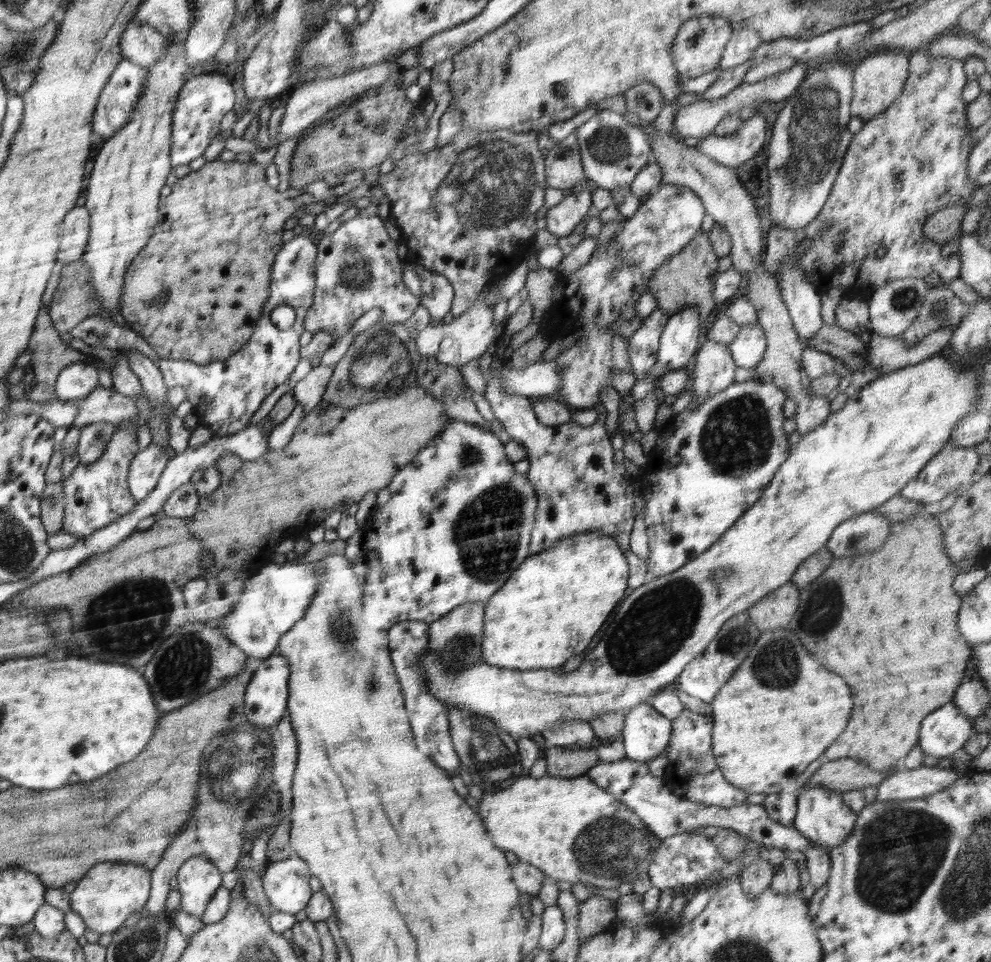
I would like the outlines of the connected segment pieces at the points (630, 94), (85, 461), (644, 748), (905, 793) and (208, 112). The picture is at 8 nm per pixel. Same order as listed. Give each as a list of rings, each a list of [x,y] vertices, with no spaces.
[[[650,82],[628,88],[623,96],[626,98],[628,111],[636,113],[644,125],[651,124],[658,117],[663,105],[666,104],[659,88]]]
[[[94,422],[80,428],[78,447],[75,449],[80,457],[80,465],[91,466],[98,462],[116,429],[117,426],[111,422]]]
[[[648,702],[626,711],[622,741],[625,756],[646,763],[658,757],[669,746],[671,721]]]
[[[921,765],[913,769],[900,766],[877,786],[875,802],[924,798],[952,785],[962,776],[952,768],[942,769],[937,765]]]
[[[223,69],[222,74],[190,76],[188,81],[184,82],[175,101],[171,119],[170,162],[172,167],[190,164],[192,160],[204,154],[216,135],[222,134],[220,130],[222,119],[233,110],[235,104],[231,79],[224,78]]]

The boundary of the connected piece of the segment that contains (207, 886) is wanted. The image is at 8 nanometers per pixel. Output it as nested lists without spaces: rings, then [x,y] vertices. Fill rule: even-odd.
[[[192,856],[180,866],[177,889],[181,894],[179,910],[190,916],[202,918],[204,908],[222,886],[221,872],[204,856]]]

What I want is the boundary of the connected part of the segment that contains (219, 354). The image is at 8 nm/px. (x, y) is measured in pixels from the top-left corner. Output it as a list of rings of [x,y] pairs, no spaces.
[[[216,160],[206,163],[197,171],[190,171],[170,187],[167,197],[161,199],[152,242],[147,242],[148,250],[144,250],[144,254],[140,254],[140,258],[136,258],[136,262],[132,262],[132,270],[128,270],[128,282],[124,282],[122,309],[119,311],[122,320],[132,327],[132,331],[140,334],[148,346],[153,348],[152,355],[155,358],[186,360],[204,365],[231,357],[250,340],[254,328],[262,316],[262,306],[266,304],[268,296],[270,296],[272,264],[285,243],[282,241],[282,233],[285,230],[286,221],[292,215],[298,214],[299,208],[300,206],[296,202],[288,199],[284,189],[272,188],[265,182],[265,168],[255,161],[244,163],[236,160],[232,162]]]

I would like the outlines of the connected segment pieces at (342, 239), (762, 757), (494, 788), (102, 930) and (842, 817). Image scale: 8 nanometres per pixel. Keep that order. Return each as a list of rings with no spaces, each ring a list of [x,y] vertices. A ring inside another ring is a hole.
[[[356,215],[353,219],[342,222],[339,228],[331,233],[326,234],[318,242],[318,255],[314,261],[316,273],[316,288],[314,290],[313,302],[304,317],[304,329],[309,332],[310,336],[322,330],[332,333],[338,333],[339,338],[347,333],[354,322],[368,310],[380,308],[382,315],[379,322],[386,325],[395,325],[409,323],[412,314],[420,304],[420,300],[406,288],[403,283],[402,274],[407,267],[397,256],[397,243],[386,232],[384,220],[379,216],[362,216]]]
[[[786,627],[762,632],[746,660],[742,661],[710,703],[714,718],[711,749],[716,764],[728,782],[748,795],[769,795],[791,789],[808,765],[822,756],[824,750],[844,732],[850,720],[852,698],[848,684],[806,654],[800,640],[792,634]]]
[[[445,705],[449,719],[450,737],[452,737],[452,745],[460,757],[462,764],[468,768],[468,772],[472,777],[472,784],[479,786],[484,793],[498,792],[512,786],[514,782],[521,777],[520,772],[524,770],[522,766],[520,755],[518,752],[517,738],[498,729],[489,719],[474,714],[469,714],[466,710],[460,710],[460,706]]]
[[[104,862],[104,864],[96,866],[96,870],[92,870],[92,874],[88,874],[88,878],[82,878],[71,892],[71,910],[82,916],[84,924],[88,929],[102,935],[106,934],[106,932],[118,931],[118,928],[122,926],[122,922],[132,912],[143,908],[147,904],[148,892],[150,892],[150,874],[148,874],[146,868],[136,866],[136,864],[112,864],[112,862]]]
[[[806,786],[797,795],[797,811],[792,825],[816,847],[826,849],[842,844],[852,834],[856,822],[857,813],[844,804],[841,793],[820,786]]]

